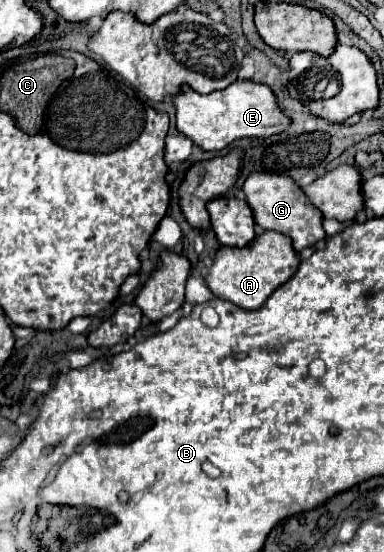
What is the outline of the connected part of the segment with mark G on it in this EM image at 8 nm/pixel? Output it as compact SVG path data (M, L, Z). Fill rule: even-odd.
M252 173L246 179L242 191L246 193L246 201L254 213L256 225L288 235L298 253L306 247L312 247L316 241L326 239L326 233L322 229L322 213L318 213L316 207L306 199L304 191L294 183L294 179L274 173Z

